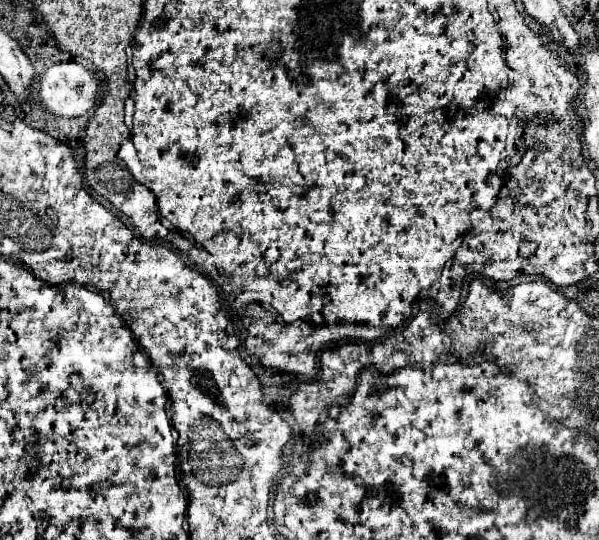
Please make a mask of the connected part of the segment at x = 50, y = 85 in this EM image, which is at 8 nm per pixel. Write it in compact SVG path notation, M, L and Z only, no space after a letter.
M76 61L58 63L58 65L52 65L44 75L38 77L38 97L44 105L44 109L54 115L80 117L96 105L96 99L100 97L100 79L96 77L96 73L92 69L88 69Z

